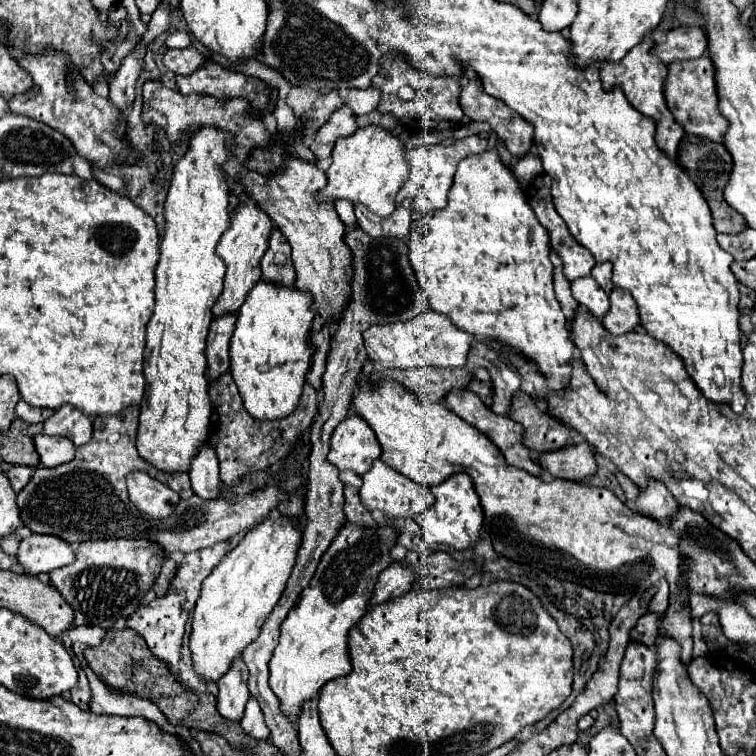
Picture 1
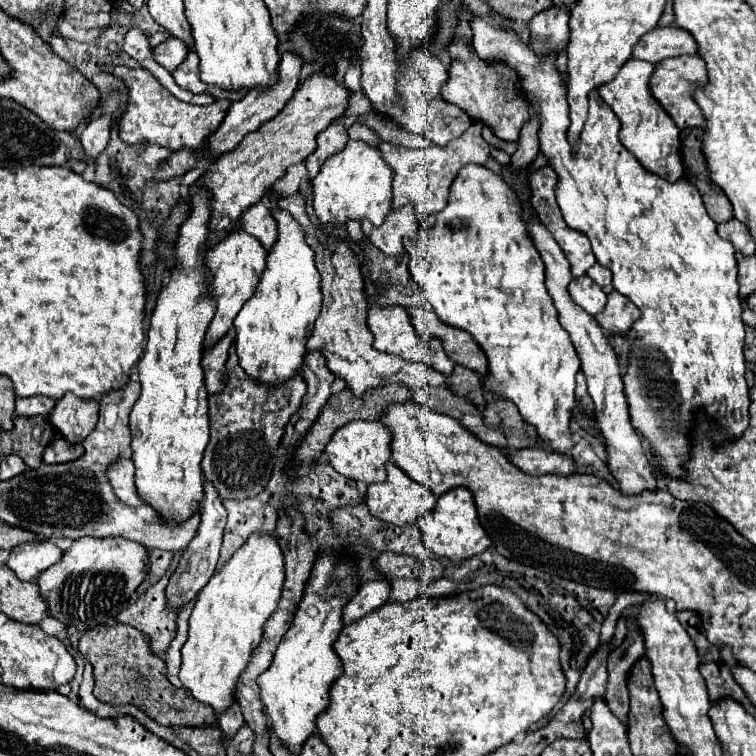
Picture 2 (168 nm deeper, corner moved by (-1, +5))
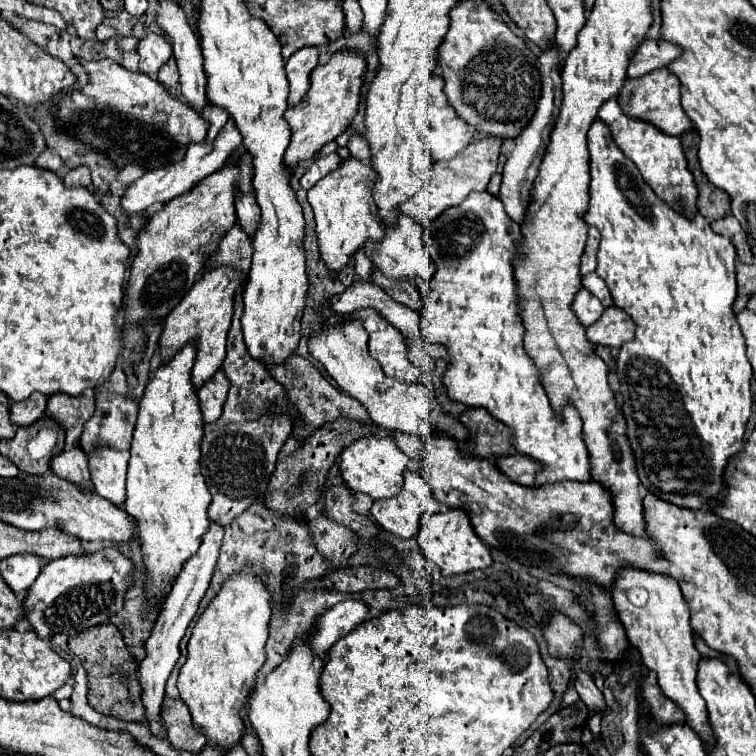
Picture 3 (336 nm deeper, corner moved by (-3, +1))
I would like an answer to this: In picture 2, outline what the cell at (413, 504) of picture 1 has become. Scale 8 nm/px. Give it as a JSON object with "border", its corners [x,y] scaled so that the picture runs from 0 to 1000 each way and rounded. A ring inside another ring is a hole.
{"border":[[[519,610],[511,612],[511,636],[508,639],[489,639],[484,652],[484,668],[489,671],[489,679],[505,689],[521,692],[521,694],[537,694],[550,692],[550,687],[574,673],[577,657],[569,652],[561,642],[553,642],[553,636],[542,634],[532,620],[526,620]]]}

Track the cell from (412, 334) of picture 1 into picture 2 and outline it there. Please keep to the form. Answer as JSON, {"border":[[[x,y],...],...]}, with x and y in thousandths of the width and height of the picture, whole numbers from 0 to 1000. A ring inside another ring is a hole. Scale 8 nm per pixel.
{"border":[[[492,403],[487,409],[487,435],[495,443],[495,462],[497,464],[529,470],[532,475],[545,478],[545,480],[561,480],[587,496],[598,493],[598,488],[601,488],[601,478],[595,478],[595,472],[590,472],[590,464],[585,462],[585,451],[579,451],[577,446],[566,448],[566,451],[553,446],[553,438],[548,435],[548,430],[542,430],[542,414],[534,406],[503,409],[503,406]]]}

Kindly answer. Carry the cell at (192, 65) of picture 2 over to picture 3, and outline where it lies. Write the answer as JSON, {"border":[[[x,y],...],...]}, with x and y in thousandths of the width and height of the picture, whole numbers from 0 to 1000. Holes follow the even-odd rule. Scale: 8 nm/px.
{"border":[[[225,75],[209,94],[209,107],[222,115],[222,118],[235,118],[238,115],[238,107],[235,107],[235,91],[233,91],[233,81],[230,75]]]}

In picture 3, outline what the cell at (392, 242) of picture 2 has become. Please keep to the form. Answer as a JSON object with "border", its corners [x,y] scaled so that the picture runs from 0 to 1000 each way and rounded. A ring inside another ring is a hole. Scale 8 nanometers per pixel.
{"border":[[[529,284],[526,295],[521,300],[511,300],[508,319],[503,324],[497,324],[495,335],[487,332],[484,337],[489,340],[495,353],[516,369],[550,369],[550,366],[556,366],[561,372],[569,372],[569,366],[574,361],[574,348],[566,343],[563,332],[561,332],[558,300],[540,284]]]}

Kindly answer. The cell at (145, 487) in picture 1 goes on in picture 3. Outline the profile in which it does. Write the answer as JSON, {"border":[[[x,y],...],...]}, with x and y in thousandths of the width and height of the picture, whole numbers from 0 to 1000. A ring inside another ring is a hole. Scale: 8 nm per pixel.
{"border":[[[127,591],[116,604],[116,620],[122,628],[122,639],[127,642],[127,652],[151,668],[164,665],[167,660],[167,620],[169,620],[169,597],[148,594],[148,591]]]}

